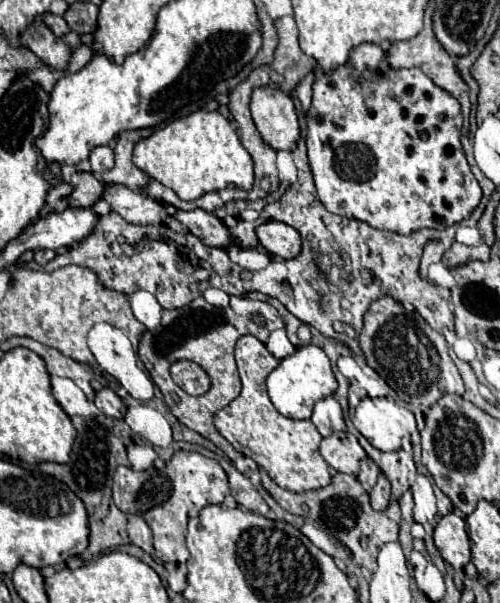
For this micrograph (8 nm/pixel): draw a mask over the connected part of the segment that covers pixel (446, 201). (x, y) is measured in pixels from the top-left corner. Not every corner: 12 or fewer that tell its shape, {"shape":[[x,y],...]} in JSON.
{"shape":[[420,68],[314,82],[334,214],[410,234],[470,218],[462,106]]}

